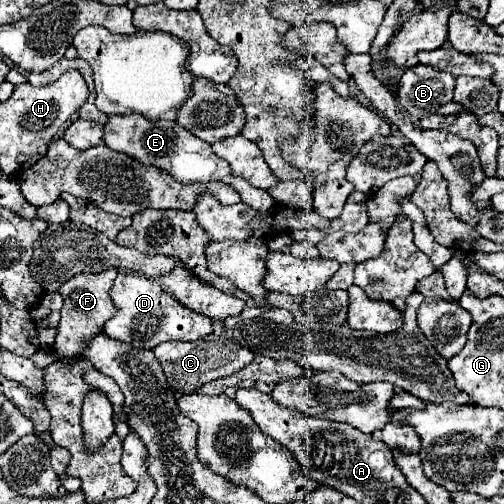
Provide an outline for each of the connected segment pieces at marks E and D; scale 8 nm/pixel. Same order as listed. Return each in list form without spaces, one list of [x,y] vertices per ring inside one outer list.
[[[139,114],[111,116],[109,122],[105,124],[103,142],[111,150],[123,152],[123,154],[139,160],[141,164],[151,164],[151,166],[157,166],[157,168],[169,172],[177,182],[183,182],[183,184],[211,182],[211,180],[233,184],[233,188],[237,188],[237,192],[241,194],[241,200],[259,212],[267,212],[275,204],[275,200],[267,194],[267,190],[255,188],[247,180],[233,176],[229,164],[223,158],[219,158],[217,154],[213,154],[211,144],[199,140],[195,134],[191,134],[177,122],[167,122],[167,120],[151,122]]]
[[[119,272],[109,294],[111,294],[111,302],[115,304],[117,312],[115,312],[115,316],[111,320],[105,322],[103,332],[109,338],[127,342],[127,344],[131,344],[135,348],[153,350],[161,342],[169,342],[169,340],[191,342],[191,340],[205,338],[207,334],[213,332],[213,320],[211,318],[181,306],[153,278],[145,278],[145,276],[131,274],[131,272]]]

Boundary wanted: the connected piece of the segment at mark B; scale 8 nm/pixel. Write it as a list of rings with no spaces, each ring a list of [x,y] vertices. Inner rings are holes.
[[[413,66],[401,76],[397,102],[411,114],[413,120],[435,114],[443,104],[453,100],[455,78],[447,72],[437,72],[429,66]]]

